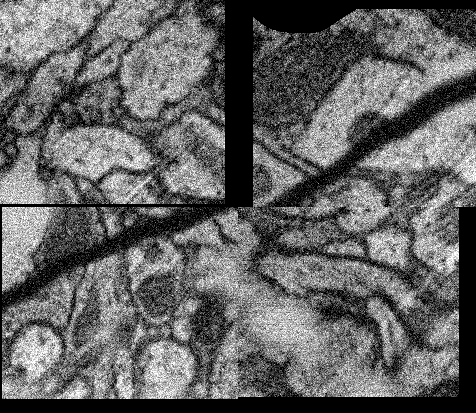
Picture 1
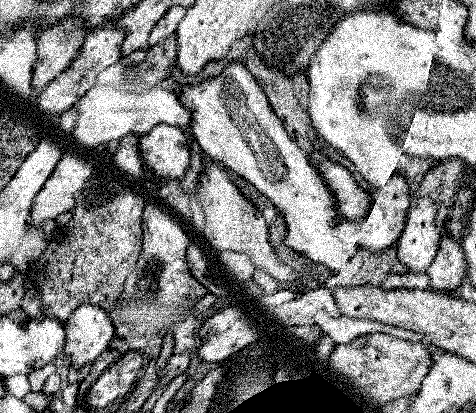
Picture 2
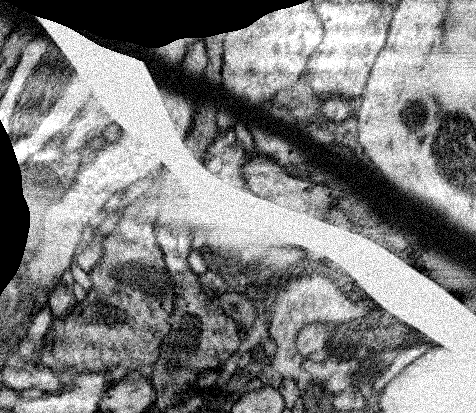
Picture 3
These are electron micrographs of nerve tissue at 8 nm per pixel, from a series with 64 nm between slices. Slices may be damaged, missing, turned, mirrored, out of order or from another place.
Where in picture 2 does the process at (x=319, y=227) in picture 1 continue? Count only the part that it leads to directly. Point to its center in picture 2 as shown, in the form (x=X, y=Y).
(x=365, y=268)

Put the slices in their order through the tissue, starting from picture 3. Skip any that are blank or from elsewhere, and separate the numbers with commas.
3, 2, 1

